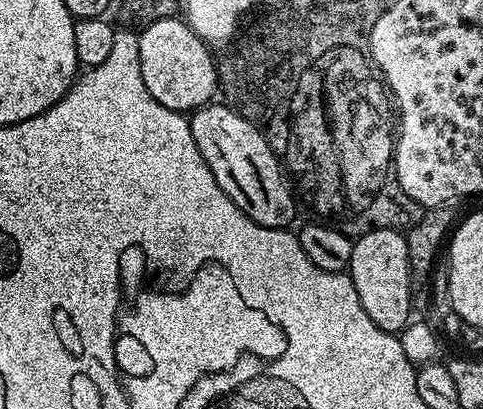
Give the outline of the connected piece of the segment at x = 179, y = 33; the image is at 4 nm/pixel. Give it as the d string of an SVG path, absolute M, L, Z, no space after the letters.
M172 16L153 21L141 30L138 42L140 71L144 71L144 83L156 103L186 115L215 100L219 84L213 55L185 20Z

